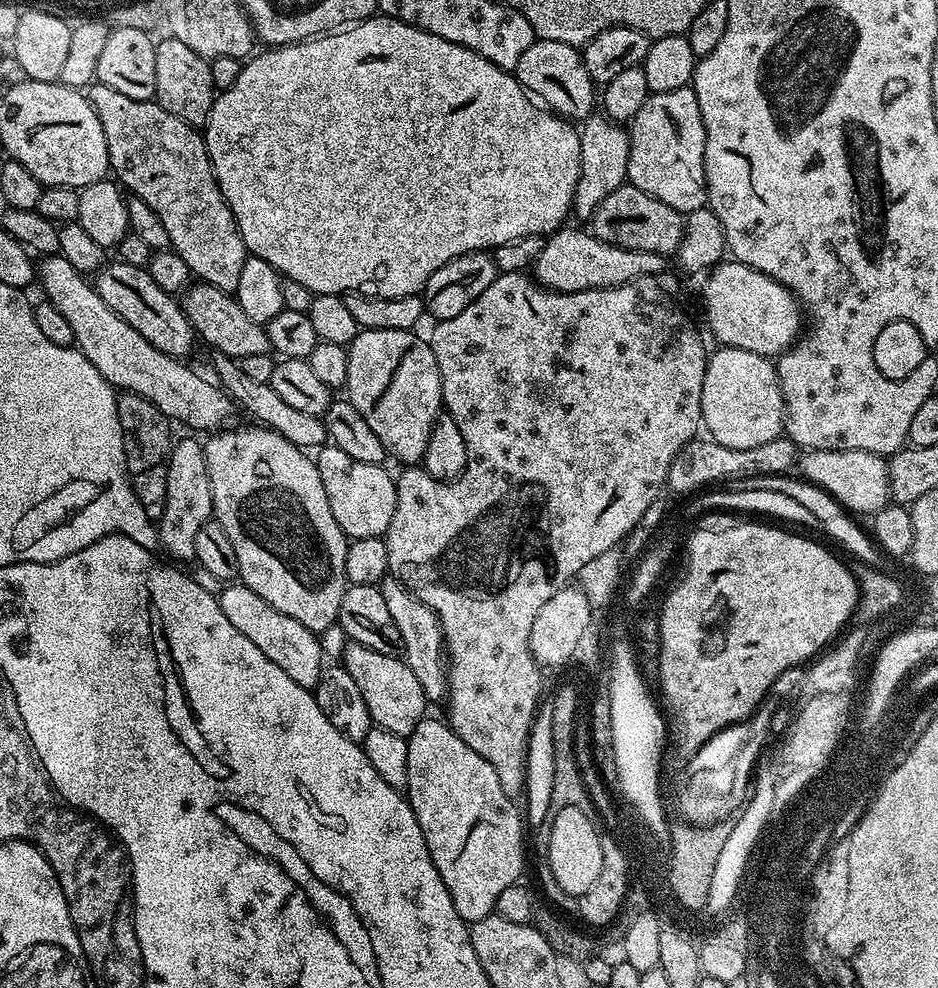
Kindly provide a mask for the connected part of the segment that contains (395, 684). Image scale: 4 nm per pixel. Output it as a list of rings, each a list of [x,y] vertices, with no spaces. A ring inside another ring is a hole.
[[[348,642],[345,645],[342,667],[350,678],[354,678],[362,698],[366,698],[366,710],[370,710],[373,725],[407,738],[414,726],[418,726],[418,722],[426,716],[424,691],[418,678],[414,678],[414,670],[410,670],[408,663],[400,656],[378,654],[378,650],[370,650],[370,646],[361,644]]]

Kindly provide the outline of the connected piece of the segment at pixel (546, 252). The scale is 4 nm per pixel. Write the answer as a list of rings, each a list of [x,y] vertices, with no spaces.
[[[562,226],[551,233],[532,267],[536,282],[553,292],[576,293],[586,289],[616,288],[630,280],[659,277],[670,268],[669,259],[657,252],[626,250],[604,243],[589,231]]]

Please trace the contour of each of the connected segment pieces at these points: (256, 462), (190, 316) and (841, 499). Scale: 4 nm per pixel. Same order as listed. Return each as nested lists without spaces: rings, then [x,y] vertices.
[[[251,427],[237,432],[217,431],[209,435],[203,445],[214,520],[220,523],[219,531],[230,537],[227,547],[236,559],[239,583],[254,590],[258,598],[266,598],[274,610],[282,610],[282,614],[290,614],[294,622],[302,622],[302,626],[312,632],[324,634],[331,624],[333,627],[337,623],[342,594],[346,594],[349,586],[346,574],[349,537],[345,536],[342,526],[334,522],[315,459],[305,449],[286,442],[273,428]]]
[[[192,282],[182,293],[182,307],[195,335],[201,341],[204,339],[214,351],[232,356],[228,358],[236,362],[251,358],[253,354],[269,354],[267,327],[248,317],[242,306],[238,306],[235,295],[218,290],[218,286]]]
[[[808,450],[799,457],[798,472],[810,484],[817,484],[823,492],[828,492],[839,502],[841,508],[849,513],[865,512],[871,514],[882,510],[890,503],[888,490],[888,461],[878,454],[866,450]]]

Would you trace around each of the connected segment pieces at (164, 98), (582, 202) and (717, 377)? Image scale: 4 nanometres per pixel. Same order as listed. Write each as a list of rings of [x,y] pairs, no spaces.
[[[171,38],[162,39],[156,45],[154,54],[154,82],[156,83],[156,103],[162,106],[174,118],[182,118],[197,130],[203,129],[205,122],[210,118],[212,103],[217,98],[218,89],[210,78],[210,63],[204,57],[194,54],[190,46]]]
[[[593,114],[583,121],[580,133],[580,173],[578,174],[578,186],[576,193],[572,199],[572,212],[575,215],[590,218],[594,214],[594,210],[598,206],[598,202],[602,202],[602,198],[606,198],[606,194],[614,194],[614,190],[618,190],[618,186],[622,186],[628,179],[628,163],[630,162],[630,132],[625,125],[617,124],[615,120],[608,119],[603,114]]]
[[[717,347],[708,357],[708,365],[706,366],[706,378],[702,378],[702,424],[706,429],[707,435],[711,439],[717,440],[722,446],[730,446],[734,450],[750,450],[754,446],[762,446],[762,442],[770,442],[776,440],[784,432],[784,399],[782,398],[782,390],[778,382],[778,374],[776,373],[776,365],[771,359],[762,354],[754,354],[750,350],[738,350],[737,348]]]

